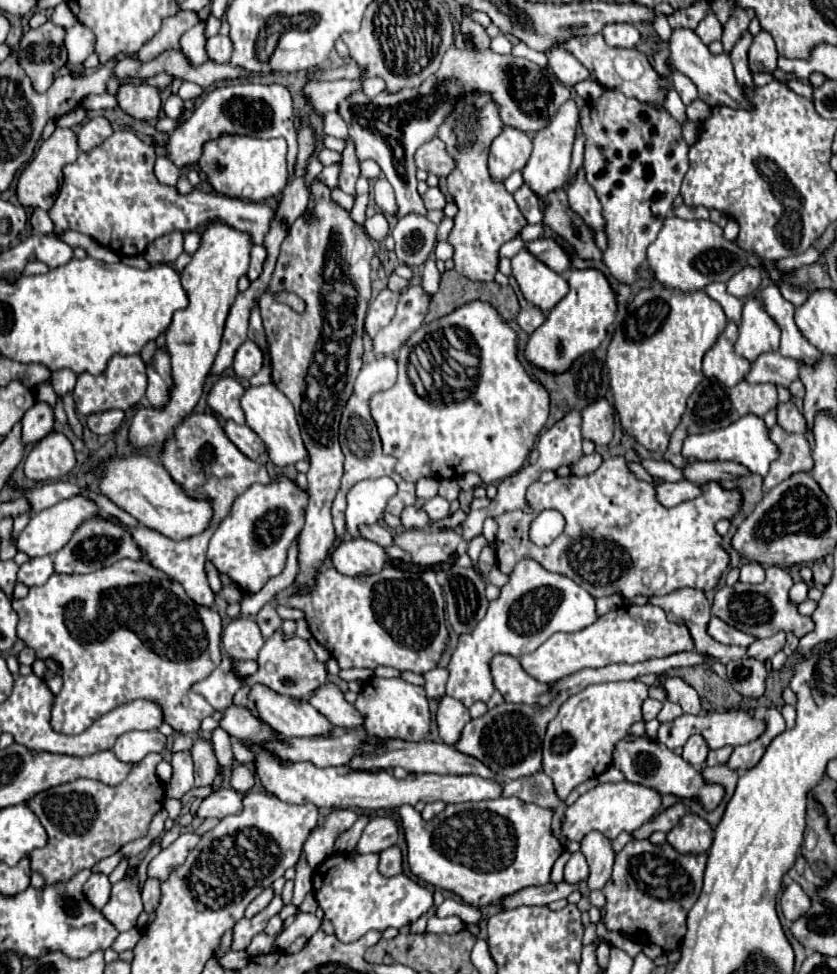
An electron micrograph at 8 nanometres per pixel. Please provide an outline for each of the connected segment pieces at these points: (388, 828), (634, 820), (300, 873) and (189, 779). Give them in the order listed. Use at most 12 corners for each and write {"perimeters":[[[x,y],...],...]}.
{"perimeters":[[[389,817],[367,823],[355,851],[381,853],[397,841],[397,823]],[[631,781],[599,783],[563,819],[563,835],[615,839],[651,821],[661,793]],[[305,853],[295,865],[293,905],[313,889]],[[191,751],[171,757],[173,775],[165,781],[165,797],[179,799],[193,789]]]}

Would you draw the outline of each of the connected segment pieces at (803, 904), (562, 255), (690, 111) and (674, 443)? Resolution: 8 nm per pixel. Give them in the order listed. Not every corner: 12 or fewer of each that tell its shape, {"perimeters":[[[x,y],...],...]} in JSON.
{"perimeters":[[[799,883],[785,887],[781,911],[787,921],[799,919],[811,899]],[[535,239],[525,249],[555,273],[569,255],[555,239]],[[701,99],[686,107],[687,118],[704,122],[711,108]],[[703,379],[663,459],[681,469],[683,435],[727,427],[779,405],[771,383]]]}

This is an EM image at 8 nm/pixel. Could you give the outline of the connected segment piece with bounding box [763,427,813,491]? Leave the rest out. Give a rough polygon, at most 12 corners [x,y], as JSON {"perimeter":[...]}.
{"perimeter":[[773,427],[771,441],[779,457],[765,477],[765,491],[793,473],[813,469],[803,435]]}

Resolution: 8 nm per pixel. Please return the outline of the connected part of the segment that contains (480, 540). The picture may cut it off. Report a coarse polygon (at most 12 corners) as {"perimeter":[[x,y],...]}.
{"perimeter":[[483,535],[475,537],[469,543],[467,555],[471,557],[473,569],[477,575],[485,579],[479,571],[479,553],[487,545]]}

